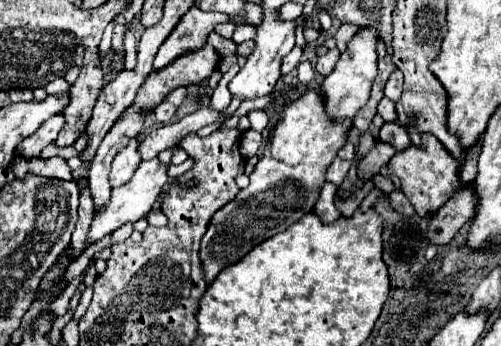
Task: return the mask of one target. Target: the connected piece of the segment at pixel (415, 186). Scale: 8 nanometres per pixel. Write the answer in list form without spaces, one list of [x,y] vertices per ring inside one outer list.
[[[420,134],[420,136],[422,136],[422,146],[410,144],[406,150],[392,156],[392,160],[388,162],[388,174],[400,178],[402,184],[400,190],[410,198],[414,210],[420,216],[426,216],[426,212],[436,212],[460,186],[458,180],[460,164],[434,134]]]

